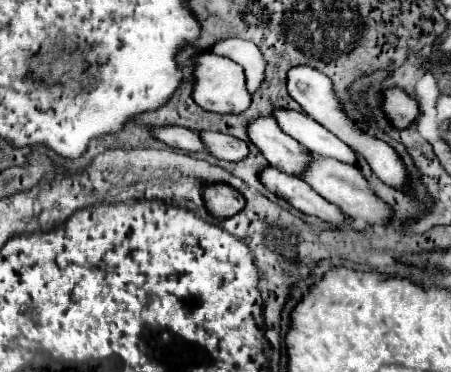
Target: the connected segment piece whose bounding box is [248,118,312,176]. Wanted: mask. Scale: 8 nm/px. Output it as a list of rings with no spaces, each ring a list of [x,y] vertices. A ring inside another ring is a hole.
[[[258,118],[248,128],[250,140],[258,146],[270,166],[290,174],[302,176],[310,162],[310,150],[302,148],[300,142],[294,142],[290,136],[282,134],[282,128],[274,118]]]

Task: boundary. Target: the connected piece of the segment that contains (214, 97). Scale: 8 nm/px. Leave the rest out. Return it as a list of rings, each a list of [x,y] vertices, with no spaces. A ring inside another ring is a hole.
[[[206,52],[196,58],[196,88],[194,100],[210,112],[218,114],[242,114],[250,108],[250,90],[246,90],[246,76],[242,66],[232,62],[230,58]]]

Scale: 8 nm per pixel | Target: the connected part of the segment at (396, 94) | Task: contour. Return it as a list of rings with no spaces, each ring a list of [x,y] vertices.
[[[392,88],[384,92],[382,110],[390,116],[396,128],[406,128],[418,116],[418,104],[400,88]]]

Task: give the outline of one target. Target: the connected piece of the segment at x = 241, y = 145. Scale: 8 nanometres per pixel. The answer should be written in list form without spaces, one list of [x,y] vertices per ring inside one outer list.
[[[200,132],[200,136],[206,150],[216,158],[240,162],[248,156],[248,144],[244,140],[230,138],[228,134],[218,134],[218,132]]]

